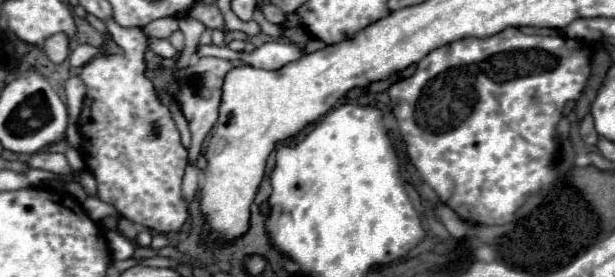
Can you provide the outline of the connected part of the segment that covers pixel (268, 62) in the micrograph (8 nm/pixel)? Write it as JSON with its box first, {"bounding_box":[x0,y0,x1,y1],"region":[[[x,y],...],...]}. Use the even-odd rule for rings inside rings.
{"bounding_box":[249,41,303,69],"region":[[[271,41],[249,53],[249,65],[261,67],[261,69],[281,69],[293,61],[299,61],[303,57],[303,49],[299,49],[291,41]]]}

